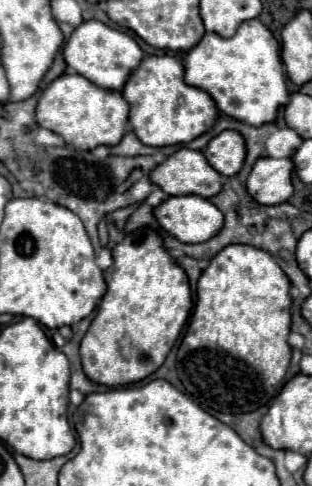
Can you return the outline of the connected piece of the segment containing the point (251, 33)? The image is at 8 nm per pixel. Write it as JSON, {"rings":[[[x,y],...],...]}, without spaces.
{"rings":[[[257,18],[243,22],[231,38],[205,34],[201,42],[187,52],[185,82],[189,86],[207,90],[223,114],[229,114],[251,126],[273,122],[279,114],[279,108],[287,106],[289,102],[279,42]]]}

